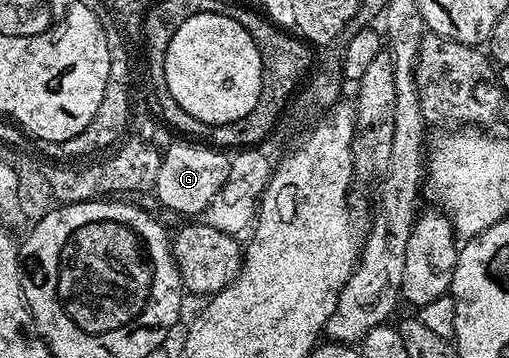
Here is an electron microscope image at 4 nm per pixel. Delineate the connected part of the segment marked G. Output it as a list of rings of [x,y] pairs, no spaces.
[[[180,139],[163,150],[158,167],[158,183],[154,196],[161,206],[173,209],[176,213],[203,214],[204,208],[218,195],[222,183],[226,183],[229,154],[216,147],[204,143],[193,143],[188,139]]]

